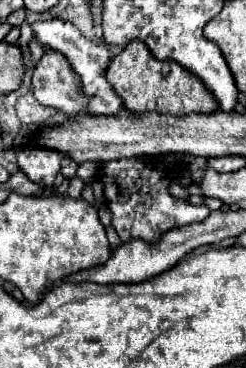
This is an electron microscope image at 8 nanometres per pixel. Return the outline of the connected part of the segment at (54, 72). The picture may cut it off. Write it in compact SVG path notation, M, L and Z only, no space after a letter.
M45 51L37 63L33 95L41 105L63 111L71 119L89 115L89 97L81 87L81 77L59 51Z

